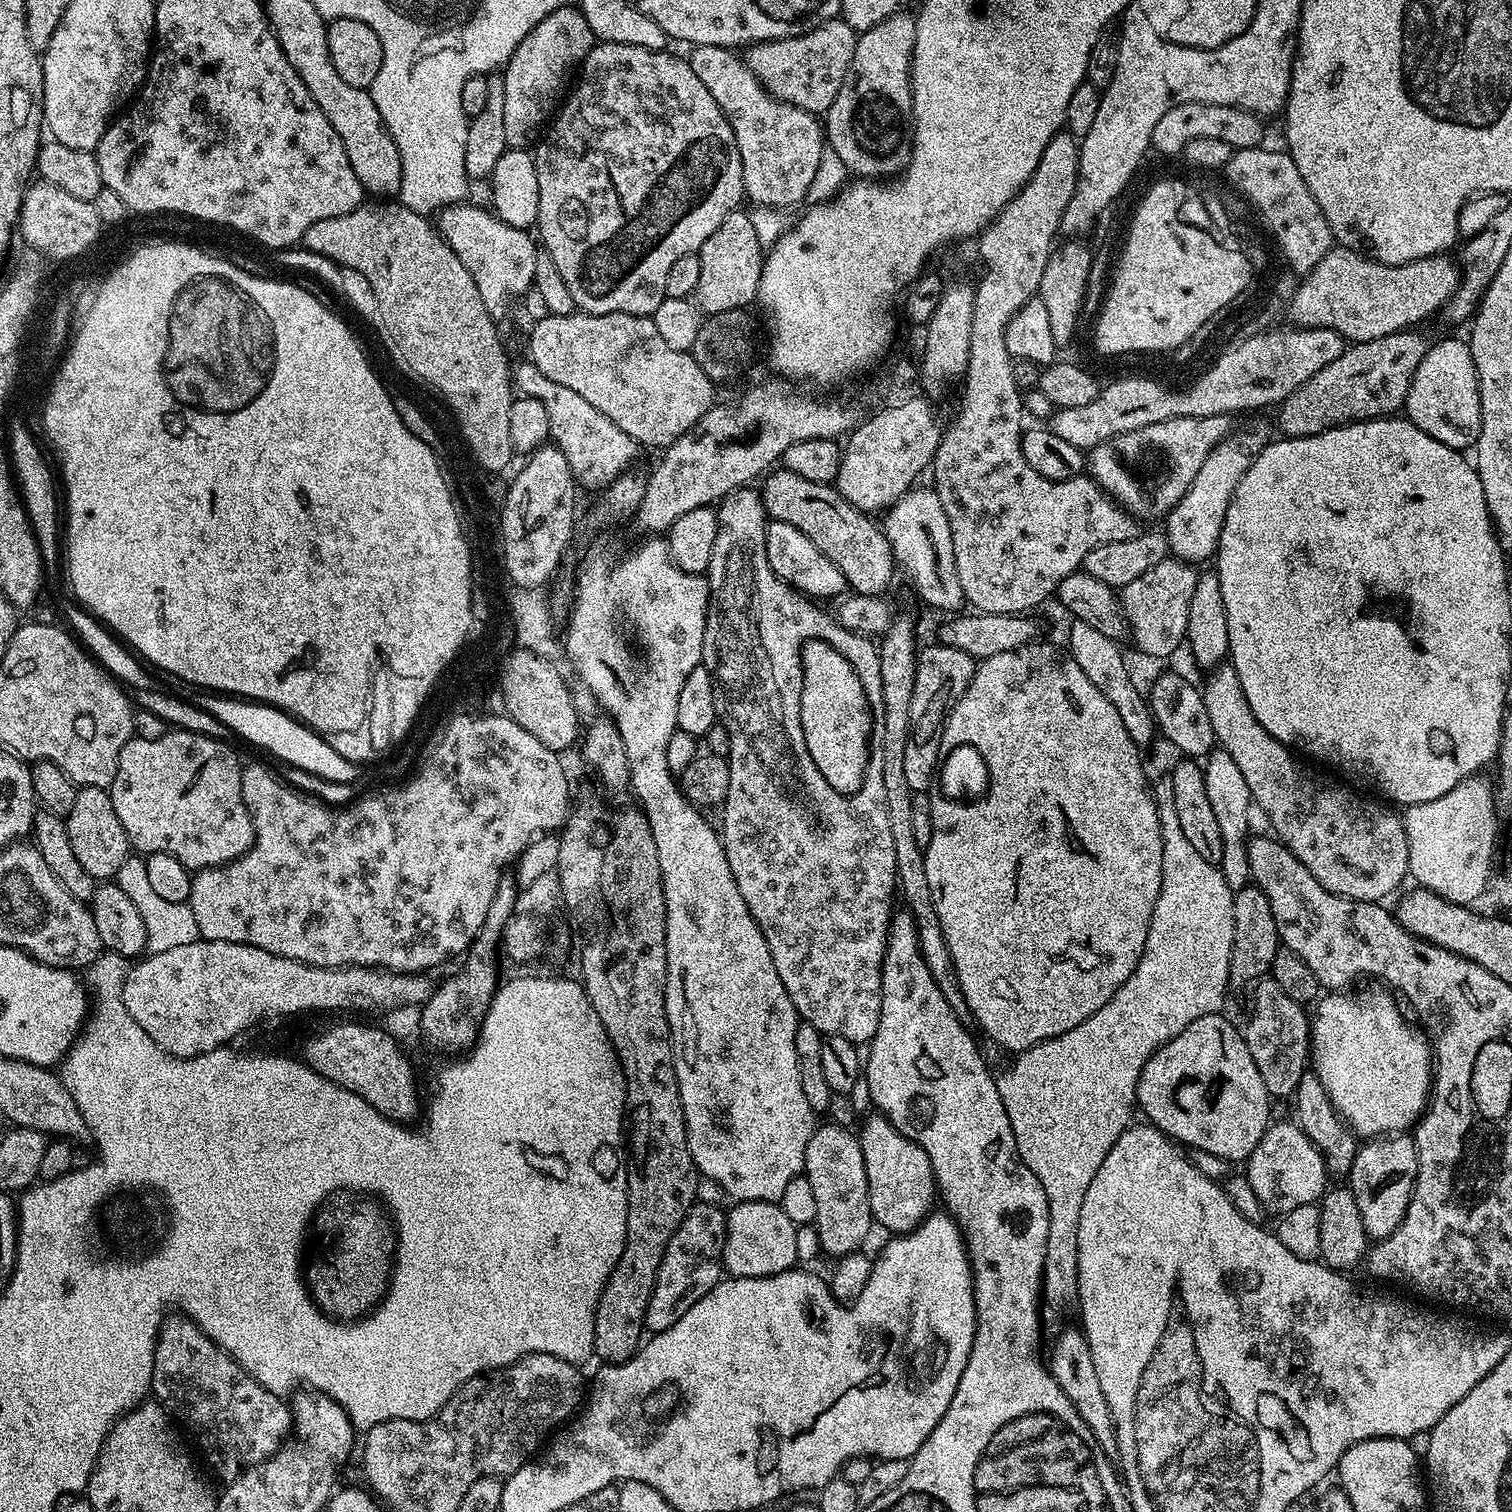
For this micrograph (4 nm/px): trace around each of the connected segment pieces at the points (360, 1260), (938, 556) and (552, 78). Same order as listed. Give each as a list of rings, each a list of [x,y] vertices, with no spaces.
[[[336,1194],[320,1205],[314,1217],[320,1257],[308,1272],[306,1268],[306,1287],[316,1307],[341,1322],[355,1322],[369,1315],[384,1299],[398,1243],[391,1215],[375,1199],[352,1195],[356,1194]]]
[[[913,487],[905,492],[891,508],[883,513],[882,527],[892,544],[896,563],[912,579],[912,588],[932,608],[941,608],[947,614],[956,614],[965,607],[962,581],[958,579],[958,566],[954,566],[954,538],[942,502],[931,487]]]
[[[576,6],[554,10],[542,18],[542,22],[538,22],[538,26],[534,26],[526,38],[522,38],[518,50],[514,50],[502,72],[506,90],[506,111],[502,114],[502,123],[506,126],[509,148],[527,149],[541,139],[542,129],[561,103],[560,87],[568,71],[587,58],[593,43],[590,26]]]

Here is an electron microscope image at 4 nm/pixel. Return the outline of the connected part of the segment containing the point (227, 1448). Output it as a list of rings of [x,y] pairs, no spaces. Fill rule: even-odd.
[[[172,1314],[160,1326],[156,1336],[154,1370],[151,1395],[168,1409],[177,1421],[184,1423],[183,1431],[196,1439],[204,1451],[208,1464],[224,1479],[231,1482],[248,1468],[269,1460],[279,1452],[292,1431],[292,1409],[281,1397],[266,1390],[226,1350],[222,1350],[200,1329],[193,1320],[183,1314]]]

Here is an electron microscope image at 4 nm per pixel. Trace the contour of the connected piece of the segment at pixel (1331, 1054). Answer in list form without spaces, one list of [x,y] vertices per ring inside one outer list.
[[[1372,986],[1376,988],[1364,988],[1361,992],[1352,990],[1333,991],[1331,994],[1324,994],[1319,997],[1318,1003],[1315,1005],[1315,1014],[1310,1020],[1311,1043],[1310,1043],[1310,1064],[1314,1069],[1316,1077],[1322,1082],[1322,1086],[1326,1086],[1326,1094],[1330,1094],[1330,1102],[1334,1102],[1340,1117],[1348,1123],[1348,1127],[1356,1133],[1360,1138],[1383,1138],[1389,1134],[1400,1134],[1405,1130],[1411,1129],[1413,1125],[1419,1121],[1424,1115],[1425,1108],[1428,1107],[1430,1093],[1432,1090],[1432,1081],[1434,1079],[1434,1057],[1430,1047],[1430,1041],[1423,1031],[1415,1023],[1407,1024],[1404,1016],[1400,1013],[1400,1008],[1395,1004],[1393,993],[1385,990],[1380,986]]]

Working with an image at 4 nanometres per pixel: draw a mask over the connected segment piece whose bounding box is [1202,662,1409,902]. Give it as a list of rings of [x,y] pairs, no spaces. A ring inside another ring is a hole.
[[[1225,662],[1219,668],[1211,669],[1209,676],[1212,677],[1203,681],[1202,691],[1206,714],[1210,714],[1210,726],[1214,726],[1216,744],[1226,754],[1230,754],[1235,765],[1242,770],[1255,807],[1260,807],[1268,815],[1275,839],[1294,853],[1298,862],[1302,862],[1302,866],[1306,866],[1306,870],[1310,870],[1310,874],[1318,878],[1326,891],[1351,900],[1383,901],[1383,896],[1390,895],[1403,882],[1404,876],[1406,880],[1409,875],[1408,839],[1401,813],[1379,799],[1363,800],[1346,785],[1335,784],[1334,781],[1319,776],[1314,769],[1307,768],[1303,759],[1295,760],[1292,757],[1293,749],[1278,742],[1278,738],[1271,736],[1262,722],[1254,718],[1254,710],[1250,710],[1250,702],[1246,702],[1246,694],[1242,694],[1242,686],[1231,663]]]

